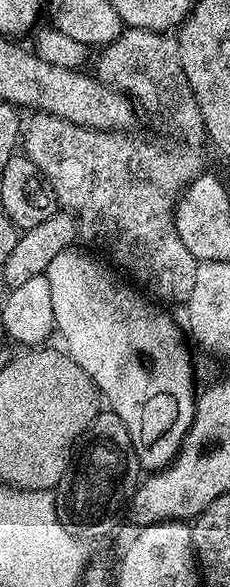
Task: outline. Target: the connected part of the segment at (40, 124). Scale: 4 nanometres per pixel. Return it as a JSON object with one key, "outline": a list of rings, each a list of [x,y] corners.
{"outline":[[[125,27],[120,37],[113,44],[105,44],[97,56],[100,57],[94,69],[96,79],[111,84],[141,109],[144,107],[168,136],[161,140],[147,140],[144,136],[135,136],[132,130],[96,130],[37,111],[33,115],[36,117],[29,124],[27,121],[22,132],[23,155],[28,156],[30,162],[34,162],[34,166],[38,166],[38,170],[42,170],[42,174],[52,183],[57,205],[74,217],[79,239],[85,240],[89,249],[101,248],[126,275],[133,276],[141,284],[139,287],[145,293],[153,292],[157,301],[169,300],[172,304],[183,305],[193,293],[198,261],[190,250],[186,250],[182,238],[178,238],[176,201],[189,182],[205,171],[206,133],[194,90],[190,90],[190,82],[182,70],[179,39],[168,32]]]}

